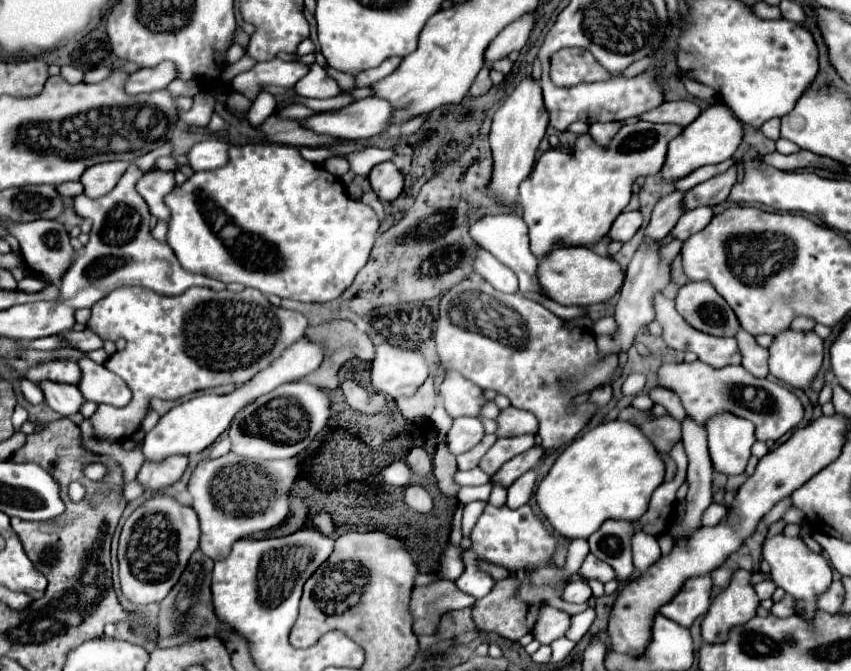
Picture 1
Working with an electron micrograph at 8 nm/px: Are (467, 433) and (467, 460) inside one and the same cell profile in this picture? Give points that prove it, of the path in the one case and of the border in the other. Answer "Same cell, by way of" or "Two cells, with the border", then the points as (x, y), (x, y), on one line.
Two cells, with the border (457, 457), (474, 448), (476, 444), (479, 444), (485, 434)

